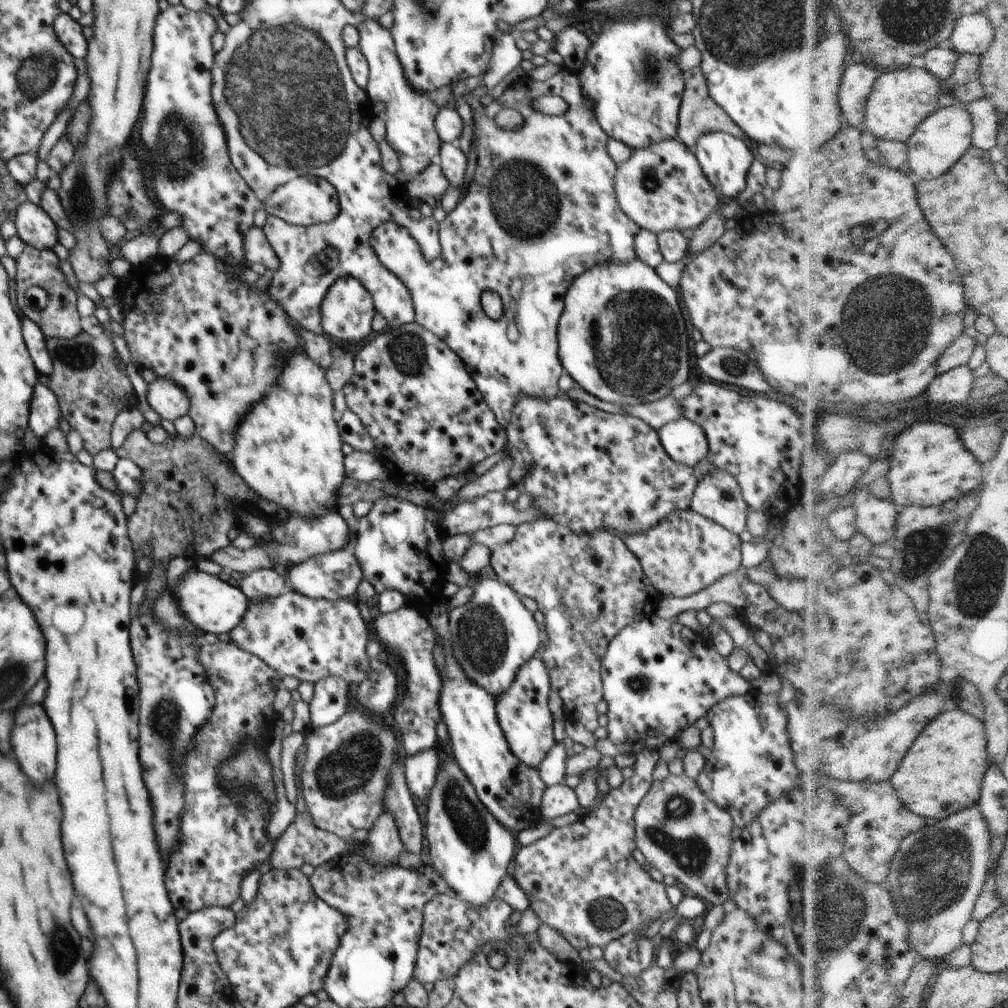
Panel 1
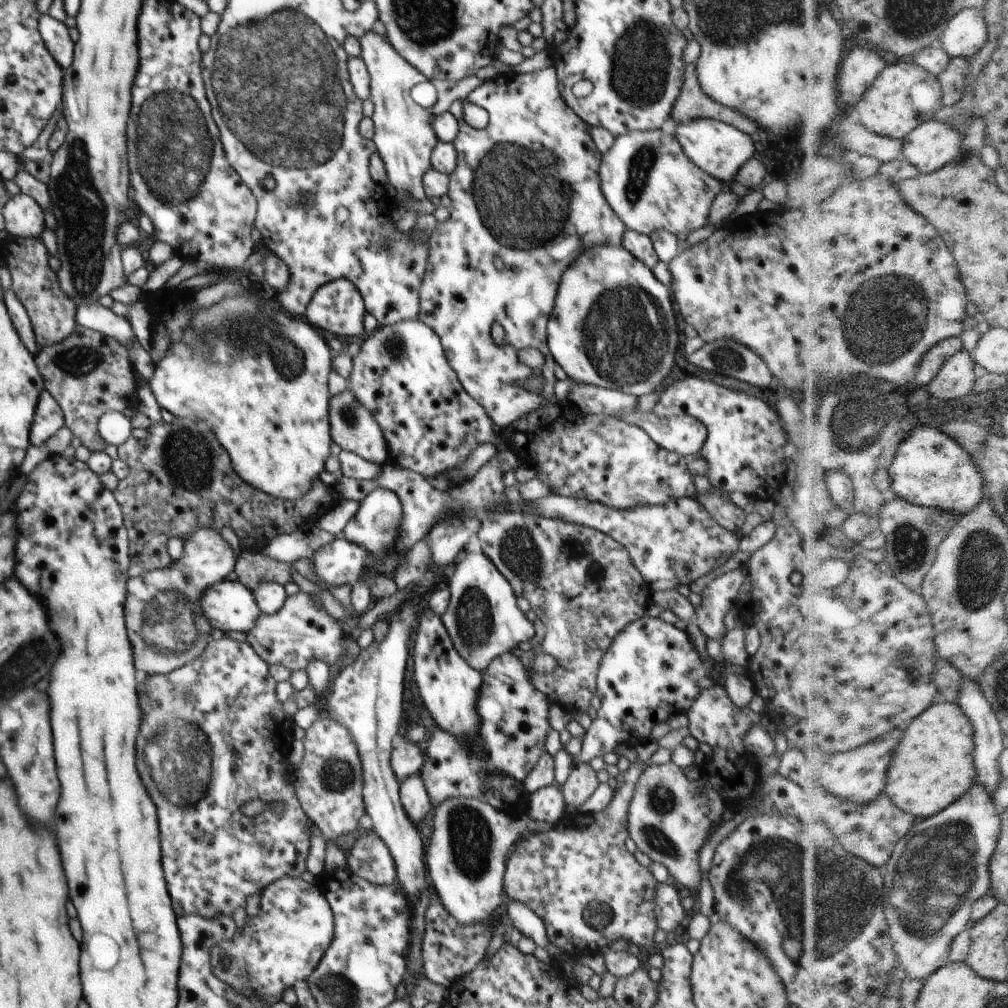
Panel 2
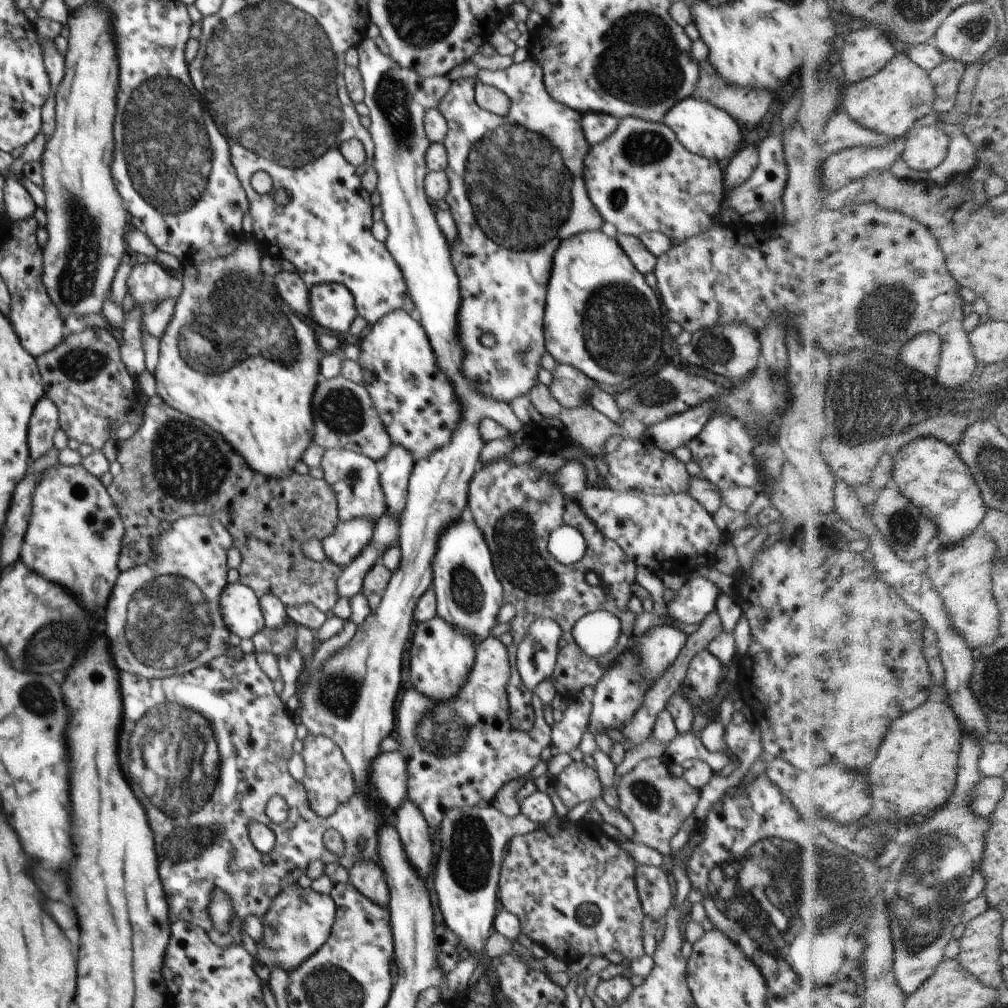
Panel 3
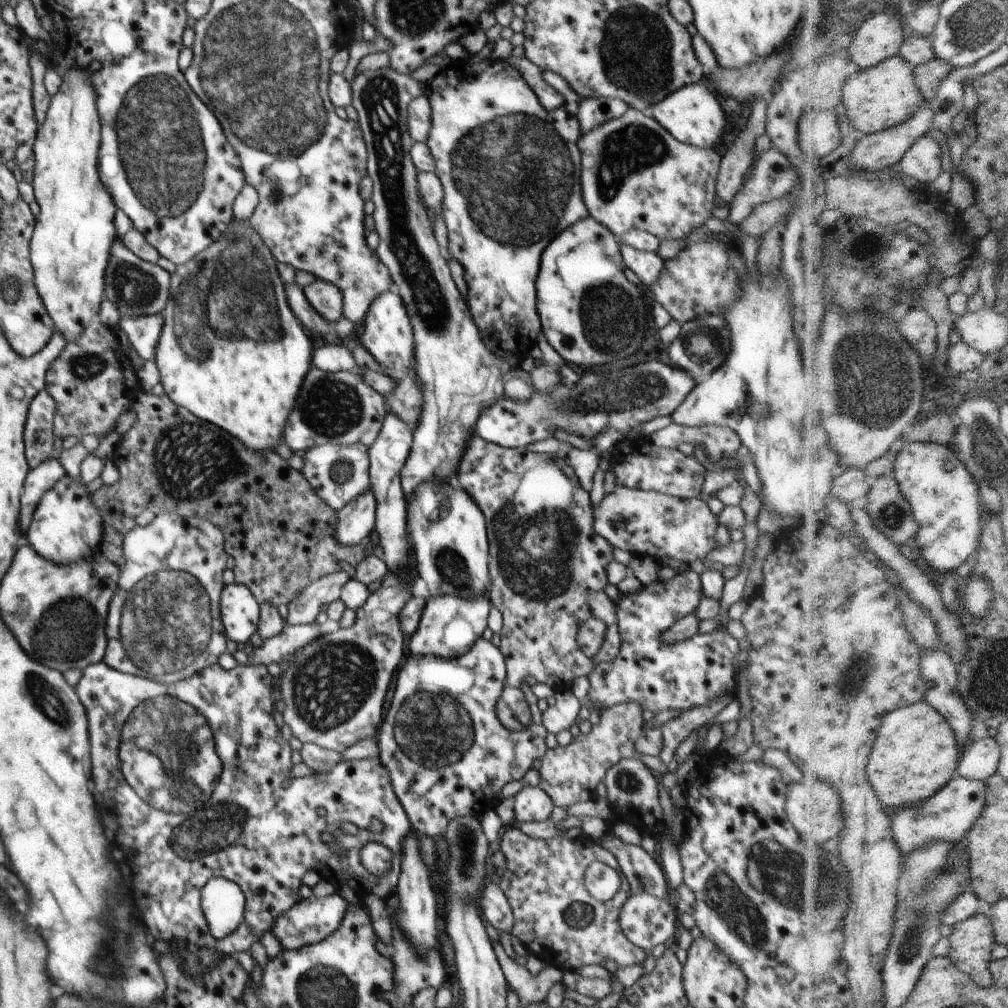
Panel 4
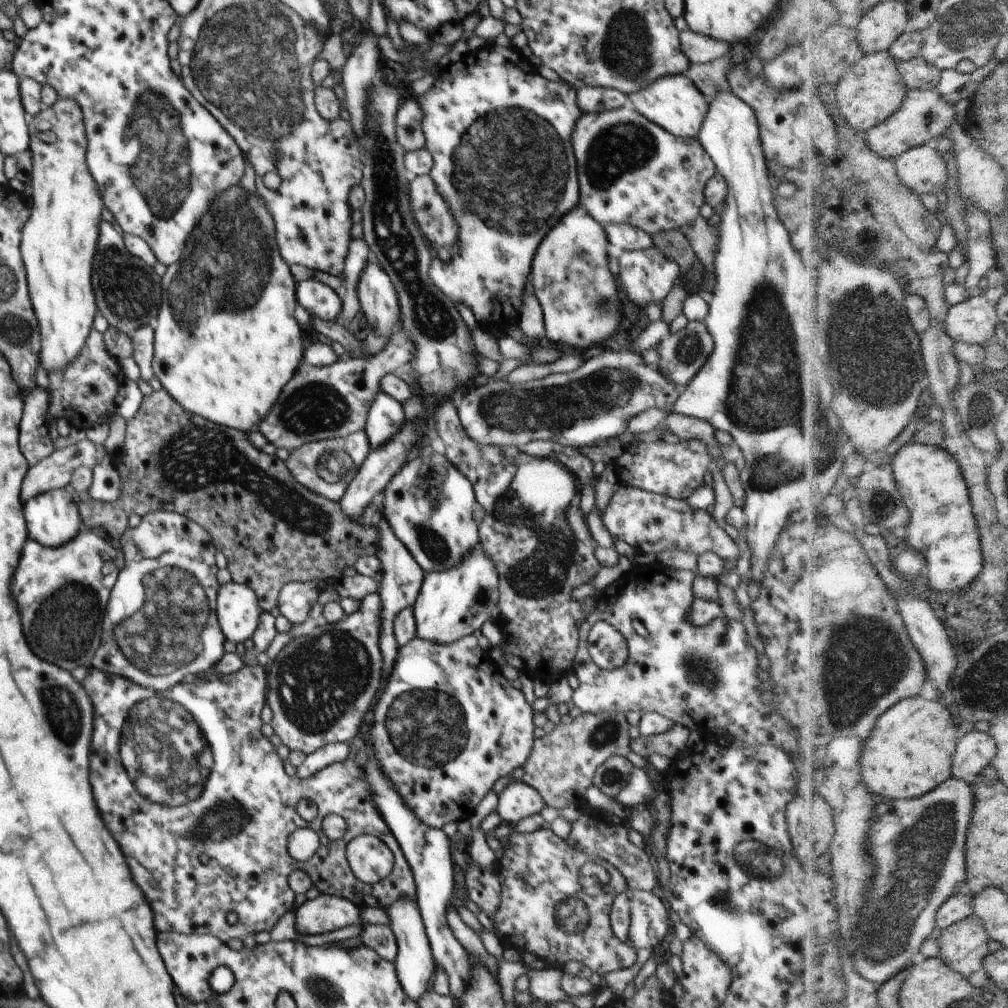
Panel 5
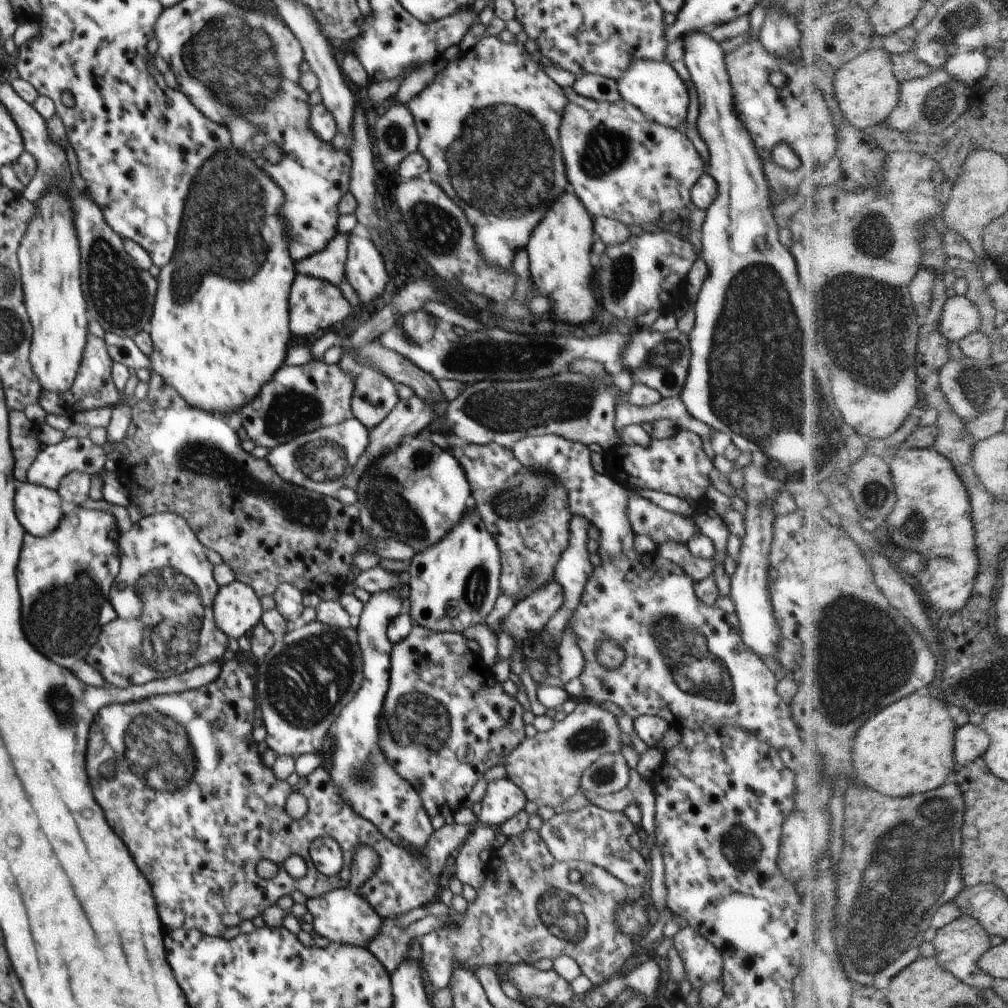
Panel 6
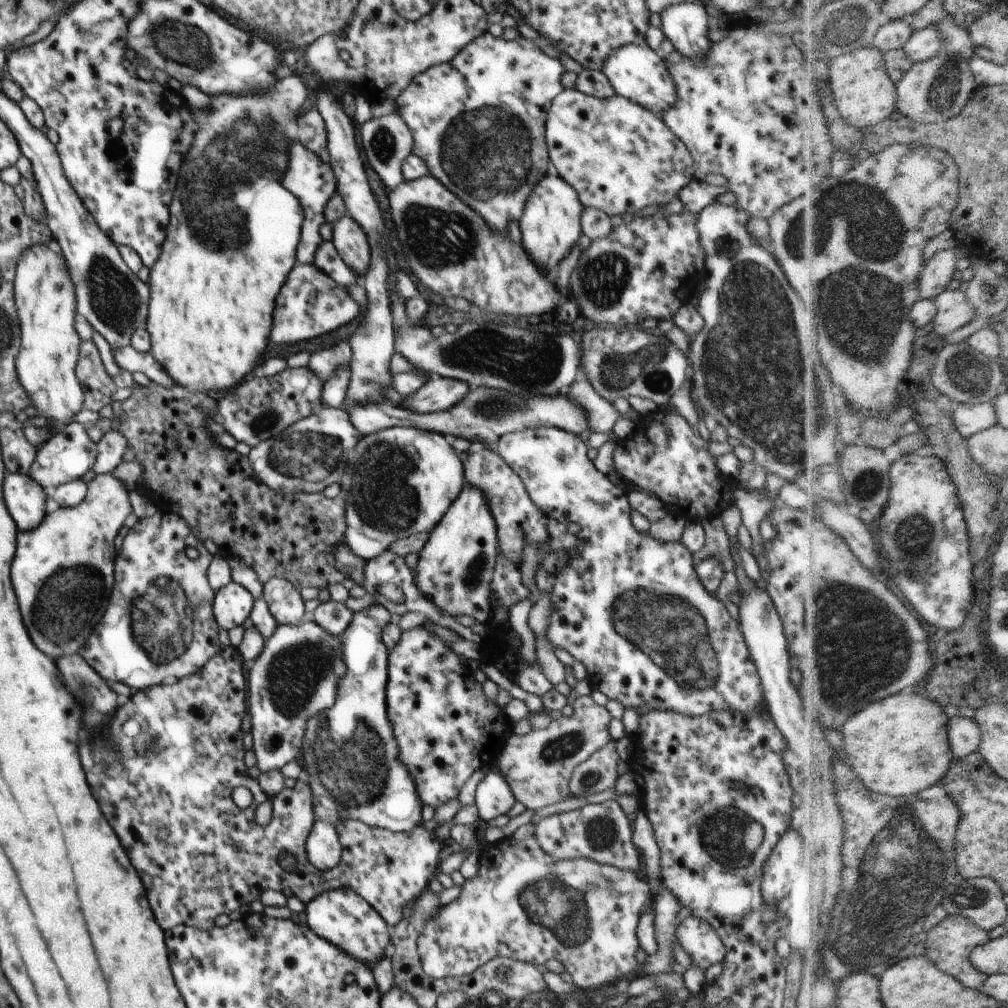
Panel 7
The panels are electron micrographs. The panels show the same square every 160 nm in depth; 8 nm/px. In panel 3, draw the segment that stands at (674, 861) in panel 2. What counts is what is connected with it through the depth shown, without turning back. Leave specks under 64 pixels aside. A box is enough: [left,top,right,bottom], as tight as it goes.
[616,757,701,857]

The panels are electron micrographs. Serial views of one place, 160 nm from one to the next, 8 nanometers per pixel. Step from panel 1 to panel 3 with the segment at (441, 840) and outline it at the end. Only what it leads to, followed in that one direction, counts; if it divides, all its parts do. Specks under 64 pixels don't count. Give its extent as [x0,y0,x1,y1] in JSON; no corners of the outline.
[434,805,540,978]

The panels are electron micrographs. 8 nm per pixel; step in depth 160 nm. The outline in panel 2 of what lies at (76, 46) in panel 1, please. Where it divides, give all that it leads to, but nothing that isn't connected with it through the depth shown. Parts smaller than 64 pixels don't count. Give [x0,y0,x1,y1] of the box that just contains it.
[38,15,73,71]

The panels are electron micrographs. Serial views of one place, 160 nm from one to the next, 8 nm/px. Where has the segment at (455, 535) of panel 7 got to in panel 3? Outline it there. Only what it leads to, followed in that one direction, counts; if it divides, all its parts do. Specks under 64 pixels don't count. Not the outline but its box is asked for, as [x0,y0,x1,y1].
[410,616,476,702]

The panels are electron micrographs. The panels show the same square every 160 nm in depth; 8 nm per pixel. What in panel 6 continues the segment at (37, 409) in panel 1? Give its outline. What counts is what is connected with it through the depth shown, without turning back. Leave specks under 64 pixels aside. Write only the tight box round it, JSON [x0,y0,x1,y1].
[10,411,42,482]

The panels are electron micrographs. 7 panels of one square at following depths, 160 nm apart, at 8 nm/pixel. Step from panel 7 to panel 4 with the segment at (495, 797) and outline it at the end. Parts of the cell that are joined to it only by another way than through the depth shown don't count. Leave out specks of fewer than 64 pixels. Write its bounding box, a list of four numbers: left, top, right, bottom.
[512,785,554,823]

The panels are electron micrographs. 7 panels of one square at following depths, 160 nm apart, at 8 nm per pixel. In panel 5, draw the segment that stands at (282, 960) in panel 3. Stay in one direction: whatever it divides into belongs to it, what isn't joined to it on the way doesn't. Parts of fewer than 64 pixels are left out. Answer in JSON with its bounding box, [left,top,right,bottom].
[295,895,364,935]

